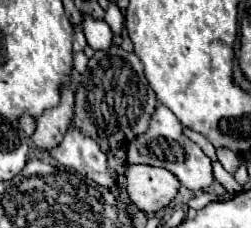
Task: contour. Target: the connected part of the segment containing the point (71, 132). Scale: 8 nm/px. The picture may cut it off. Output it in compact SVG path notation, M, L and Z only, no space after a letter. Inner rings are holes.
M75 126L67 130L63 142L51 150L51 156L65 168L75 170L101 186L115 186L115 176L107 168L109 156L99 150L97 142L83 136Z

